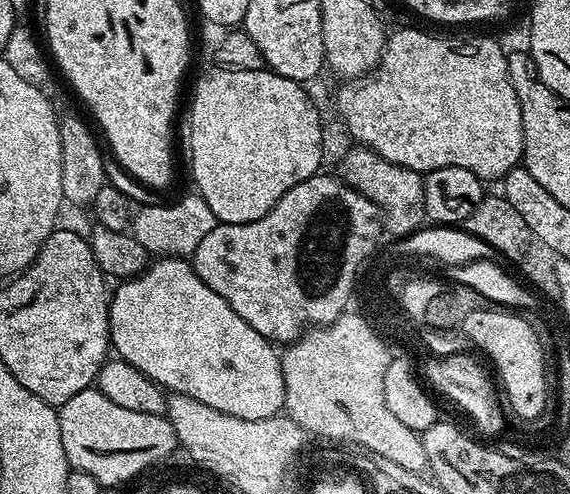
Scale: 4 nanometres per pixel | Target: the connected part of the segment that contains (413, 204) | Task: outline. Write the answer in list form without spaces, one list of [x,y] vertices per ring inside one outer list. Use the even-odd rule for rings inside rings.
[[[354,146],[341,164],[342,178],[371,199],[383,211],[384,230],[400,239],[420,229],[426,222],[425,183],[422,174],[383,159],[368,146]]]

